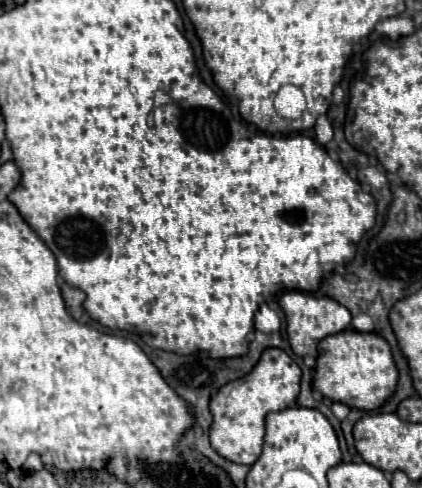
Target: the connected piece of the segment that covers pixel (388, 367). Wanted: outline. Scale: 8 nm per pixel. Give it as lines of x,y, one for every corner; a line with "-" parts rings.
346,329
328,335
318,343
318,359
314,367
312,389
320,391
324,397
360,411
374,411
380,409
386,397
394,393
396,383
398,371
390,347
380,335

